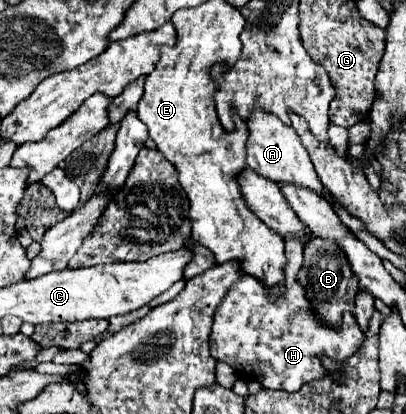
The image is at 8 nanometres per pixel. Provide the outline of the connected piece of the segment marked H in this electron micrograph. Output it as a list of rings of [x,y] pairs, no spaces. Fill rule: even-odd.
[[[284,238],[286,242],[286,294],[276,302],[270,300],[270,288],[254,276],[242,276],[230,286],[218,312],[214,312],[214,324],[210,334],[210,354],[230,364],[242,376],[260,382],[264,388],[298,392],[304,384],[326,376],[320,364],[320,354],[334,360],[348,360],[362,344],[364,334],[358,328],[352,314],[344,314],[340,328],[324,326],[312,312],[310,302],[304,296],[304,288],[298,284],[296,274],[304,262],[302,240]]]

